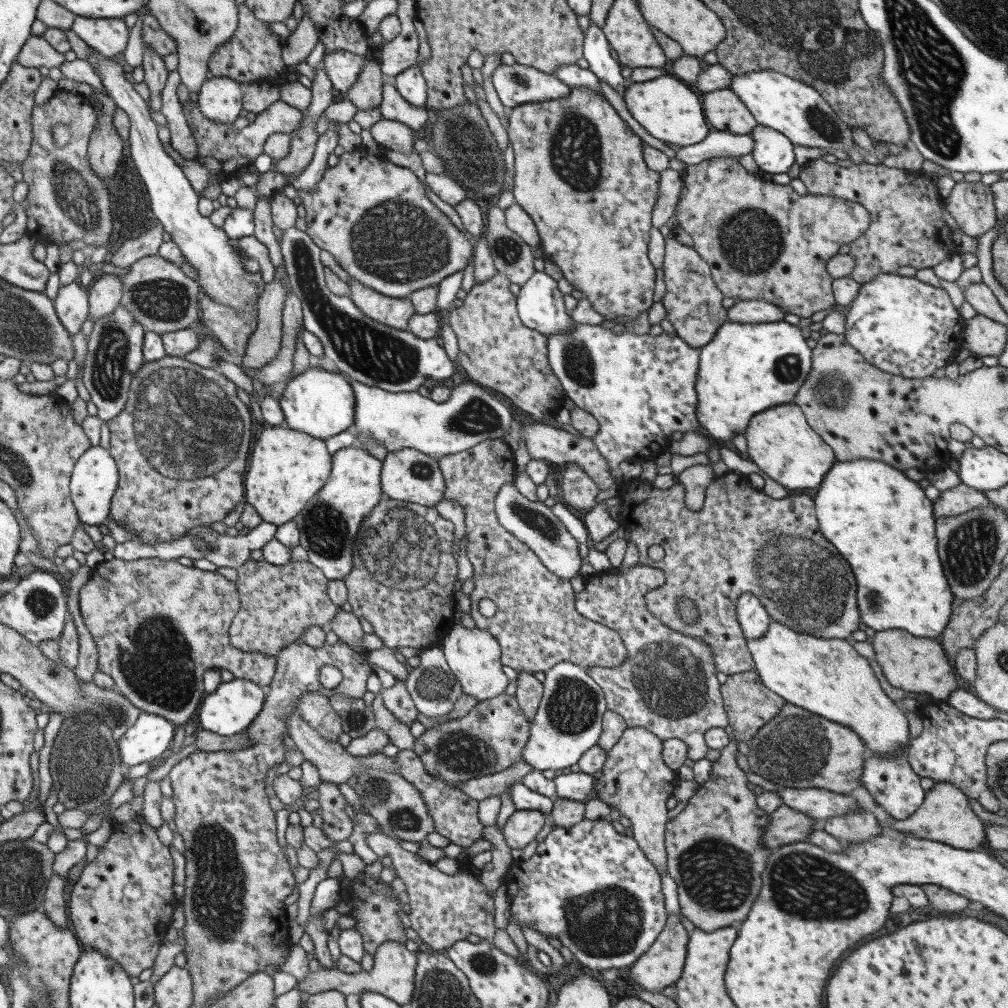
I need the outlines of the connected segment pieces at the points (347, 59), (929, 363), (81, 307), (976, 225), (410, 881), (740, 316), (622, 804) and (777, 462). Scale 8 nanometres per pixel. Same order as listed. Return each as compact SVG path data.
M335 50L325 54L321 64L332 81L333 87L343 95L363 70L365 58L346 50Z
M880 273L861 285L856 298L848 306L845 338L872 366L904 378L926 378L938 368L954 362L955 353L962 348L963 321L959 310L950 301L946 289L906 277L898 273Z
M78 281L61 286L53 305L61 323L74 336L89 315L89 291Z
M958 182L945 206L964 234L980 237L997 224L990 186L980 182Z
M383 832L367 834L368 846L381 858L389 856L409 896L410 926L434 951L444 952L455 942L470 934L492 941L497 928L494 925L494 899L480 878L460 869L454 876L440 872L431 862L416 859L412 852L396 848L394 839Z
M742 300L727 309L727 320L742 324L776 322L784 320L786 312L764 300Z
M626 728L622 737L607 752L606 762L600 770L603 775L595 783L597 798L608 806L613 804L622 816L630 819L636 842L659 875L667 872L665 828L669 818L666 801L673 796L672 792L680 780L677 772L663 762L662 749L663 742L646 728Z
M794 402L776 405L767 408L766 411L759 412L750 420L750 424L743 432L747 440L747 453L764 474L768 474L772 480L776 480L786 489L818 488L823 481L824 475L832 468L836 462L835 452L829 444L822 440L822 437L812 430L807 423L802 409Z

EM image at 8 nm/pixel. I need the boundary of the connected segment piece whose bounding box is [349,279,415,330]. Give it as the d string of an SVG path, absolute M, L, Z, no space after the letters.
M356 279L349 280L349 297L366 316L398 330L407 330L408 321L415 313L413 302L408 297L384 296Z

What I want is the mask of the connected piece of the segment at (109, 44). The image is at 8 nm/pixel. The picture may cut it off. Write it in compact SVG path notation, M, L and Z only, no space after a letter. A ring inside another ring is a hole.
M75 15L71 29L104 56L114 56L127 47L129 29L124 19L92 19Z

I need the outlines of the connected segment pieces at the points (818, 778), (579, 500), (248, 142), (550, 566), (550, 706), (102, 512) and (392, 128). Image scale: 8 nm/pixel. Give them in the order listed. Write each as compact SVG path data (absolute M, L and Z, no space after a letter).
M786 703L780 712L753 736L751 754L747 756L754 774L759 774L780 787L823 788L838 794L849 794L863 786L865 759L869 754L865 742L848 726L830 722L809 710Z
M571 462L562 480L562 496L565 505L582 515L595 506L601 488L596 481L577 464Z
M277 100L274 105L270 105L264 112L258 114L256 120L250 123L249 126L238 130L236 133L232 132L229 134L227 132L228 126L214 124L212 120L202 116L197 103L192 104L191 101L186 101L182 104L182 109L184 109L184 115L186 115L186 123L194 139L196 139L196 147L198 147L196 159L212 173L212 184L199 192L199 196L200 198L205 196L212 201L222 194L221 183L224 180L228 179L231 174L237 173L240 168L256 162L257 158L263 155L264 143L272 134L278 134L278 132L290 134L290 132L295 132L303 118L302 110L292 107L282 100Z
M514 480L500 487L494 506L499 523L520 542L529 546L550 572L569 581L579 573L582 559L578 551L578 542L552 513L552 509L544 505L543 501L532 502L528 500L515 487Z
M561 661L544 674L543 697L531 722L522 760L533 766L533 770L562 768L568 771L588 749L597 745L602 733L602 716L608 709L607 702L602 688L588 675L587 668Z
M91 446L74 465L69 491L73 500L77 515L82 524L100 525L109 517L111 511L111 500L114 496L119 481L119 470L116 461L103 447Z
M380 120L370 129L372 138L383 150L414 153L414 132L404 124L392 120Z

